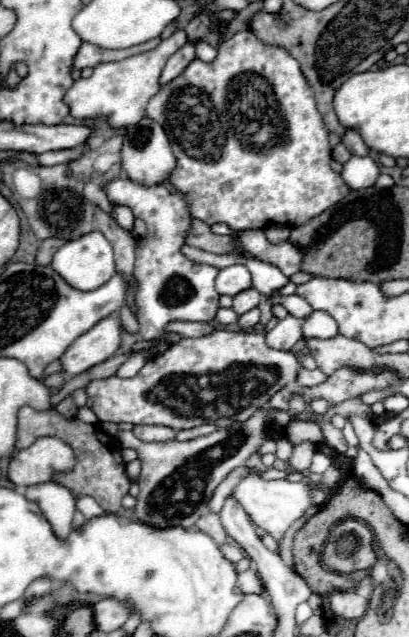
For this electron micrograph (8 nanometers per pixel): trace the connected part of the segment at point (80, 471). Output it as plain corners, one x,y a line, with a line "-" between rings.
31,406
19,408
19,418
17,418
17,448
27,448
31,446
37,438
41,436
55,436
69,444
75,452
75,466
69,472
55,472
53,482
69,488
75,498
79,496
91,496
95,498
105,512
121,512
121,500
129,492
129,478
125,472
125,462
121,458
121,448
115,438
105,436
97,426
85,424
79,418
67,420
63,418
55,408
49,410
35,410

